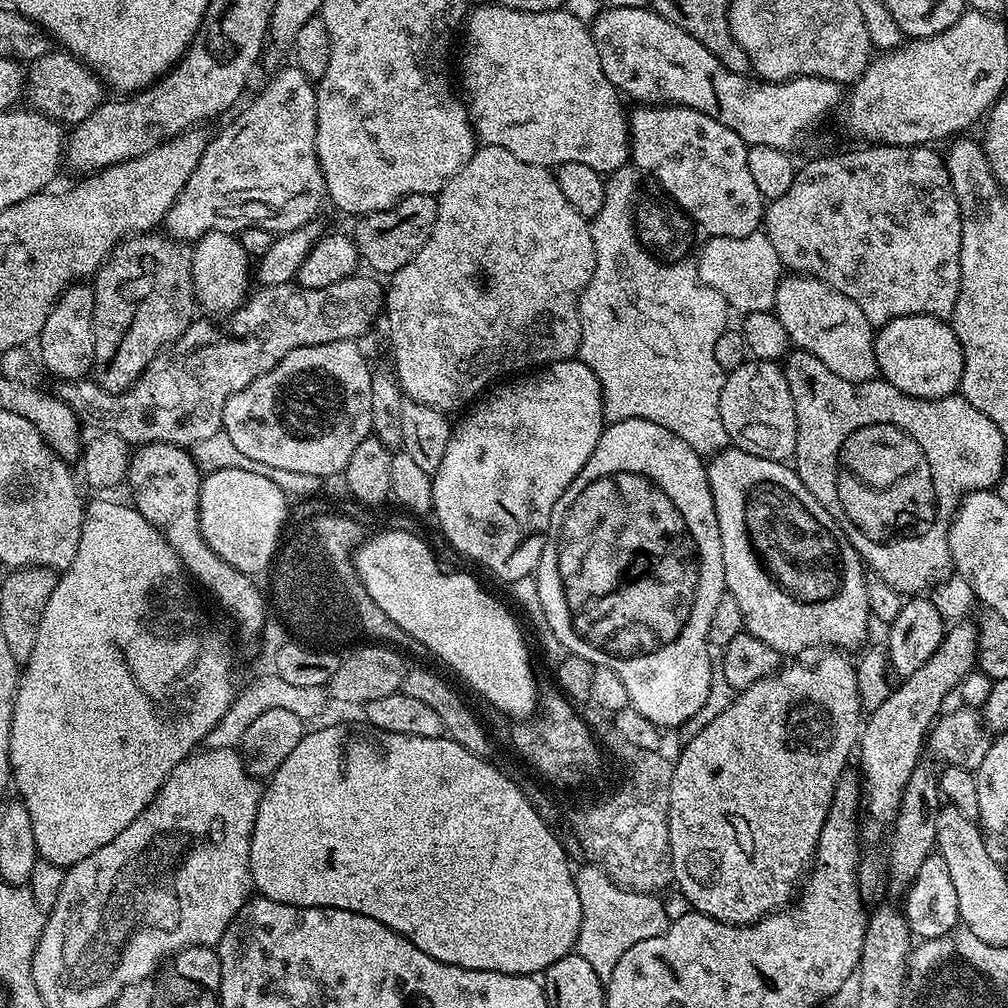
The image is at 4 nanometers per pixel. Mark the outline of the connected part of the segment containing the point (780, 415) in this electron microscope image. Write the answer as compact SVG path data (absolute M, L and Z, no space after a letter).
M748 358L727 373L722 386L720 413L729 441L743 452L781 462L795 457L794 398L790 398L790 386L786 386L786 378L779 363Z

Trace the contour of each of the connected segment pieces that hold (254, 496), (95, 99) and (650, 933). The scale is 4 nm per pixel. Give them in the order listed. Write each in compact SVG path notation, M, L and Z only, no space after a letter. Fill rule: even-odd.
M218 470L209 472L200 481L200 529L202 538L234 570L257 574L271 565L277 548L280 547L280 534L290 516L289 497L270 478L262 474L250 474L246 470Z
M53 50L31 61L26 68L26 100L44 116L51 116L68 126L82 123L106 99L106 88L99 76L76 57L63 50Z
M585 865L573 873L578 900L582 903L582 926L576 939L576 952L590 963L606 984L626 950L630 950L636 942L661 936L668 928L670 915L657 895L626 891L617 886L603 868Z

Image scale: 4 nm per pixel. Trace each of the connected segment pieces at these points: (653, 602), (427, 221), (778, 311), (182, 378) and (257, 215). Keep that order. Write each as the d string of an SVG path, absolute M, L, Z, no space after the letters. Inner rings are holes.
M618 420L609 423L590 454L590 462L582 466L578 478L566 486L562 498L552 508L548 534L544 542L544 553L535 573L538 595L542 597L542 610L546 610L546 620L550 629L558 636L562 646L574 656L586 658L597 668L614 670L626 686L626 694L631 707L642 714L651 724L661 730L676 730L680 725L694 718L710 694L714 675L714 656L710 651L708 635L710 622L718 602L726 594L724 587L724 567L722 566L722 538L718 530L718 518L714 510L714 498L708 481L705 461L678 434L670 434L666 426L658 426L649 420Z
M410 194L403 196L397 204L386 210L359 217L355 221L354 239L361 261L365 265L368 263L373 268L373 273L391 274L402 270L402 266L406 266L406 262L410 262L410 258L414 258L414 254L418 254L418 250L426 246L426 238L430 238L438 214L436 202L436 196Z
M788 274L776 291L774 311L782 326L786 326L789 341L799 351L814 354L814 358L826 362L838 378L855 384L877 379L874 326L846 294L838 294L838 290L814 276Z
M360 275L345 276L342 280L334 280L318 288L306 288L296 282L261 287L260 293L257 296L249 295L209 340L192 344L188 348L187 339L181 338L171 350L165 350L153 358L148 369L127 392L107 392L95 379L85 378L61 383L58 395L85 425L97 424L97 429L118 434L130 446L177 444L180 448L191 449L198 442L206 442L210 434L218 434L223 429L224 403L238 394L238 390L250 386L250 382L262 378L262 374L274 370L274 366L278 366L278 362L282 362L290 350L360 338L375 322L376 315L381 315L386 295L382 284L371 280L376 278Z
M295 66L281 67L273 76L256 101L237 114L233 124L209 139L194 174L190 174L182 194L162 221L163 231L171 239L195 242L207 232L238 234L250 226L279 234L317 219L316 211L326 204L326 193L320 159L316 157L316 84Z

